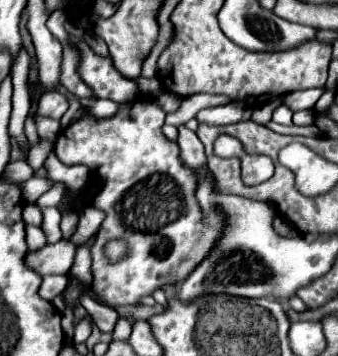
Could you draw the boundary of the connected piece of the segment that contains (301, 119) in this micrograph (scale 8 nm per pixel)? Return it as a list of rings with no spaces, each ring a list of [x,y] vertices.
[[[315,109],[303,110],[293,114],[292,121],[296,125],[307,126],[315,122]]]

